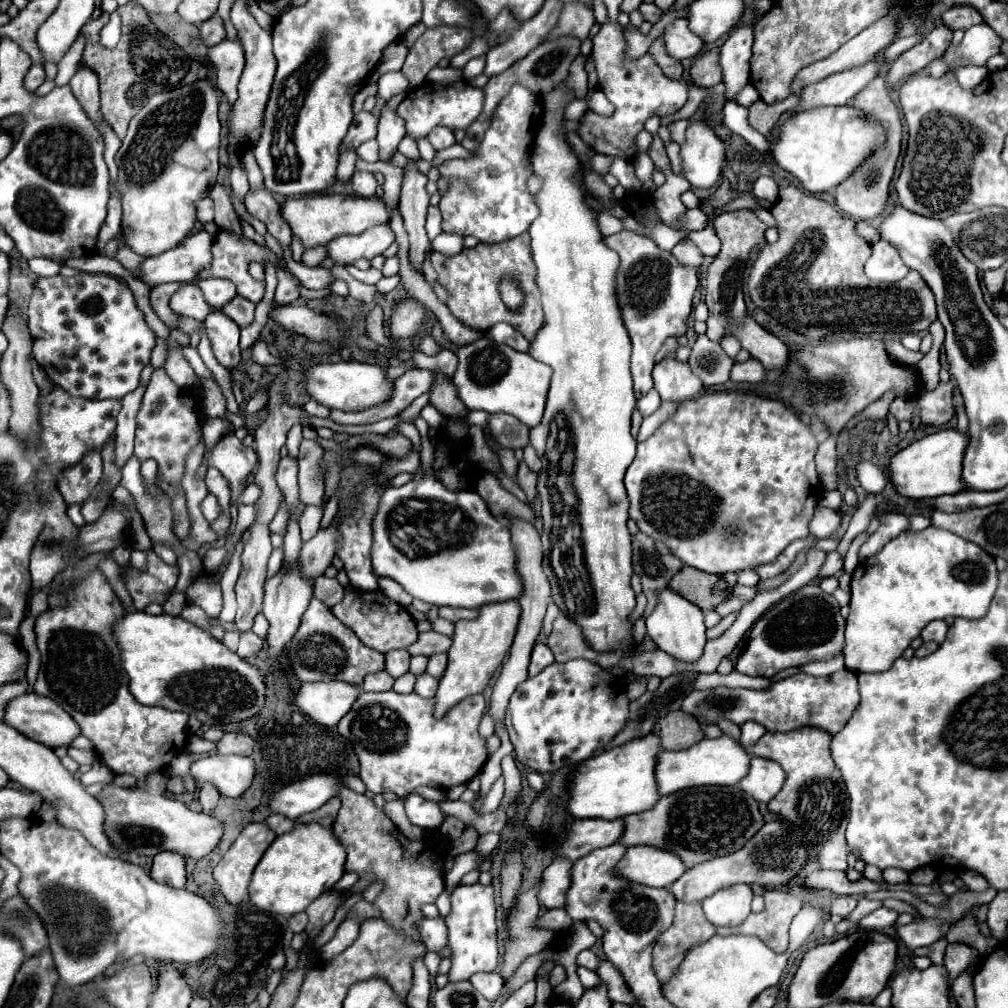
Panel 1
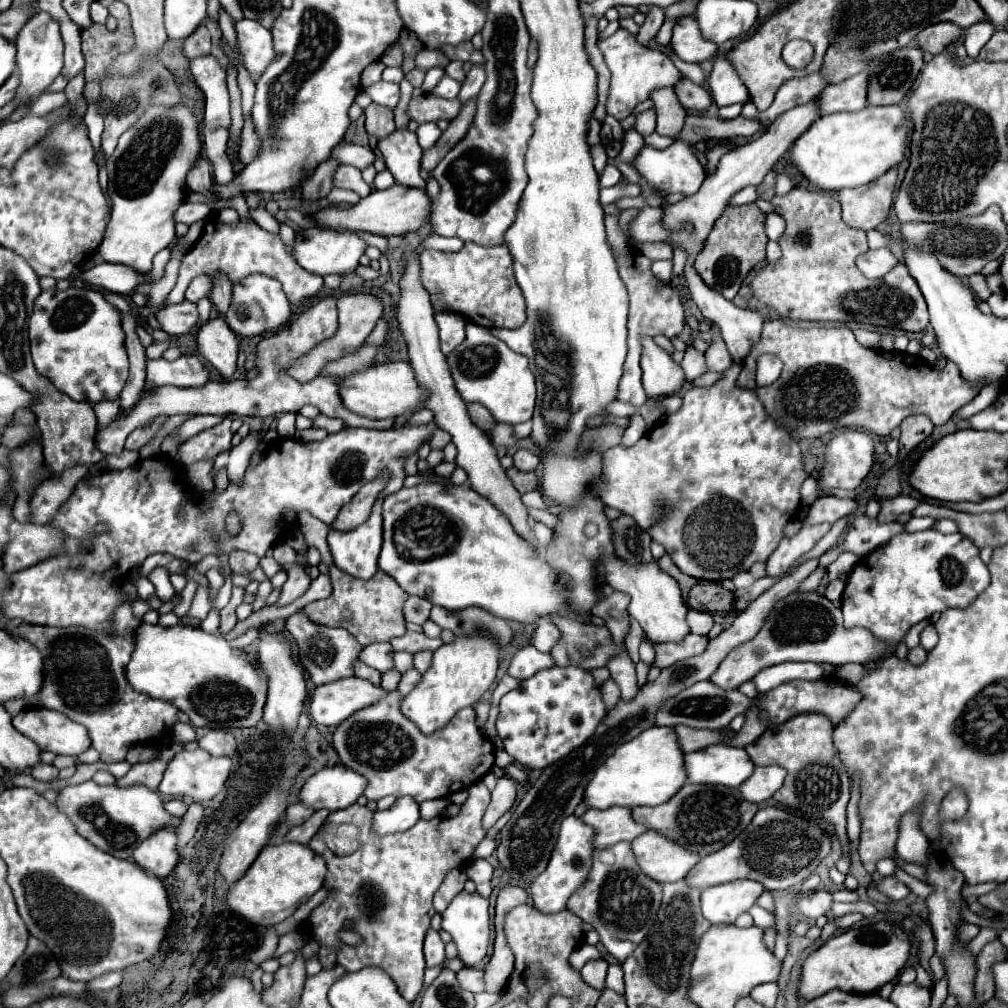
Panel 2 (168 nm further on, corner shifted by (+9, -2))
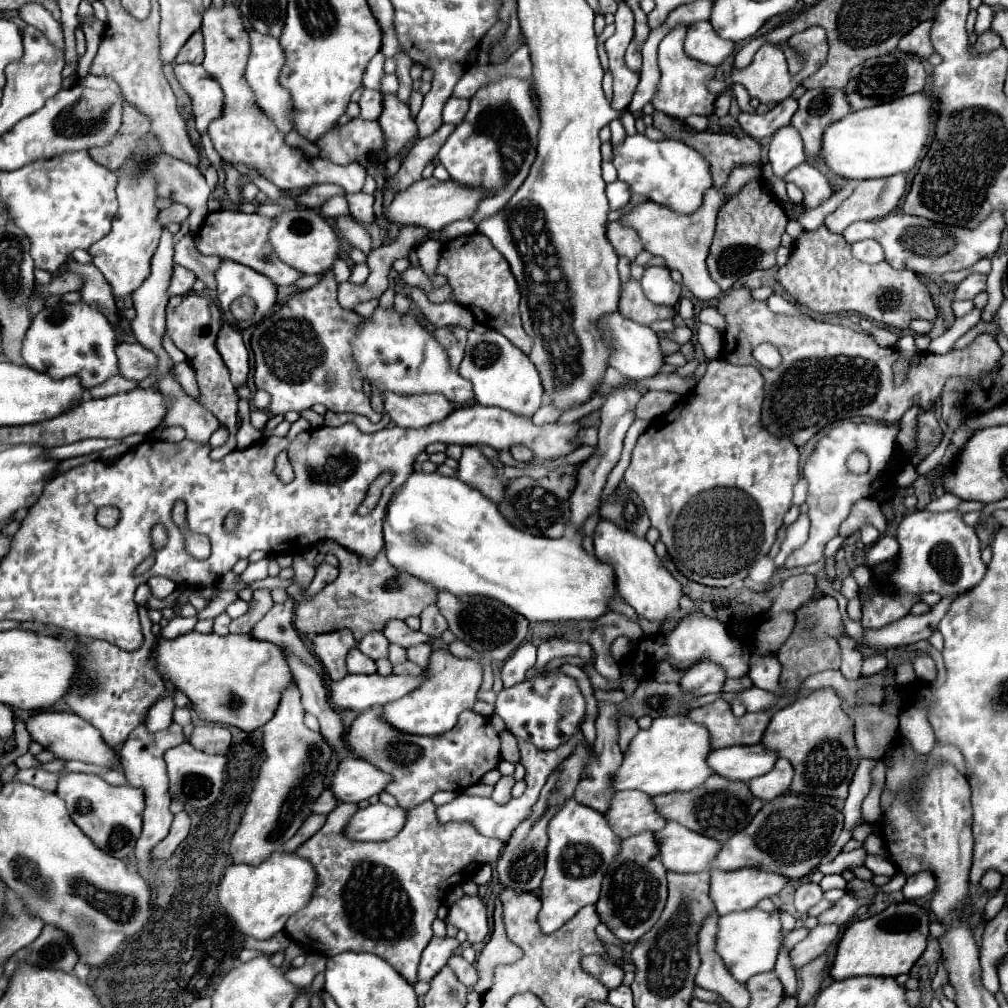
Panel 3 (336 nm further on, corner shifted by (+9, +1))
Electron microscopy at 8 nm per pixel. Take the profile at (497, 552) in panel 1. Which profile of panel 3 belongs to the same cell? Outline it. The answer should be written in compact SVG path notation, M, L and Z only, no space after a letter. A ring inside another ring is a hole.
M414 471L388 503L384 517L384 541L386 557L398 571L430 583L436 591L450 591L456 597L482 595L496 599L528 621L598 619L598 615L608 613L608 601L616 595L612 567L600 563L582 549L580 533L548 539L520 531L502 517L498 507L486 499L482 491L458 477Z

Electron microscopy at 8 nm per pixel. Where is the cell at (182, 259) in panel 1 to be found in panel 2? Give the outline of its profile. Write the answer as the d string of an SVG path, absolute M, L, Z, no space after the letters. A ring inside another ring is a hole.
M100 262L94 268L82 272L82 282L108 290L108 292L116 292L116 294L130 294L138 284L142 284L146 280L146 276L136 274L132 268L122 266L122 264L106 264Z

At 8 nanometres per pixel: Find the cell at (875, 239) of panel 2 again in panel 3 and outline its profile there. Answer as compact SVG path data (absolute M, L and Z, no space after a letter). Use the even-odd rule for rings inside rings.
M994 209L976 229L954 227L954 225L950 227L910 215L888 215L878 221L854 223L845 229L843 236L850 244L864 239L878 241L884 247L888 263L894 269L912 269L914 273L922 275L942 275L948 271L968 269L980 259L994 255L1000 247L1004 227L1006 227L1004 213Z

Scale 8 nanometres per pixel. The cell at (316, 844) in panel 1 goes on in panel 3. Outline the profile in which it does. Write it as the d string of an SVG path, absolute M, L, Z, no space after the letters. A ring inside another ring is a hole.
M272 853L258 867L252 865L228 865L218 889L218 901L232 917L236 927L250 937L268 939L282 931L288 917L300 911L312 897L318 885L318 875L310 861L296 853Z

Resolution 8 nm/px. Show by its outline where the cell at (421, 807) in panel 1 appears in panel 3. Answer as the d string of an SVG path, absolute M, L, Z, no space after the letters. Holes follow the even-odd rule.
M384 803L360 809L348 823L346 835L354 841L386 841L396 837L406 825L408 811Z

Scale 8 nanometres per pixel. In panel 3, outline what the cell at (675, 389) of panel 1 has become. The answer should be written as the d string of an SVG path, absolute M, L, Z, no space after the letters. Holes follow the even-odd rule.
M620 313L606 315L606 319L602 319L602 325L604 325L606 337L610 339L610 343L614 347L612 357L610 357L610 367L618 369L624 377L628 377L632 381L642 381L642 379L648 379L648 377L654 377L660 373L660 369L664 365L664 353L660 349L658 335L650 327L624 319Z

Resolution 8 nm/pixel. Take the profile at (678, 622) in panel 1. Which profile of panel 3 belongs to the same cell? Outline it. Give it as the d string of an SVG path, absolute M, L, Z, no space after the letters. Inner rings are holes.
M602 519L594 533L594 553L598 561L610 563L614 567L618 595L630 607L634 607L640 617L648 621L664 621L680 607L680 597L684 595L682 585L666 571L654 553L654 547L646 539L638 539L636 535L630 535L628 531L622 531L620 527L614 527L614 523Z

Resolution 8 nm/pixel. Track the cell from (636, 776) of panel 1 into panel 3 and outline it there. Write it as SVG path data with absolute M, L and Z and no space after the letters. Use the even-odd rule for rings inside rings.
M658 717L646 731L630 741L620 769L614 773L612 789L638 789L648 797L666 795L672 791L690 791L698 783L704 783L712 771L706 767L706 755L710 753L708 731L702 725L694 725L688 717Z

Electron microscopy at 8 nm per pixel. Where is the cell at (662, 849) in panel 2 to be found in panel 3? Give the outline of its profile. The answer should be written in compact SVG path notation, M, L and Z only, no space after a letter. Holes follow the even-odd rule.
M674 821L666 823L666 827L654 837L658 839L656 845L662 865L676 873L698 873L708 869L720 847L720 843L714 843Z

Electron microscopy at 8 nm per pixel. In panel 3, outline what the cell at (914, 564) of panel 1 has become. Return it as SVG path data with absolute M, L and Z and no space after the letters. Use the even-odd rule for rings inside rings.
M958 511L910 513L898 525L896 539L900 543L898 565L884 581L874 579L872 595L862 603L860 623L864 627L874 629L906 617L912 605L916 605L924 593L938 593L940 597L962 595L974 589L986 575L986 565L980 559L980 541L976 531L974 527L964 525Z

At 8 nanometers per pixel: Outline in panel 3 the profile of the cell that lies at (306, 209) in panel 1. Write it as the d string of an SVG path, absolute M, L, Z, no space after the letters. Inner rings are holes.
M430 177L430 179L420 179L412 183L408 189L396 191L392 203L388 207L382 207L382 213L390 223L396 223L400 227L406 227L406 225L424 227L428 233L434 233L452 221L468 219L476 211L476 205L480 199L482 199L482 191L478 189L466 189L454 181L442 183Z

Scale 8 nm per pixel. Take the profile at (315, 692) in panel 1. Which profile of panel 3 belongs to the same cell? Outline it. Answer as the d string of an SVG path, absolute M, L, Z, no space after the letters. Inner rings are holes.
M426 671L420 677L412 677L412 675L382 677L378 673L346 675L344 679L330 683L328 697L332 707L338 711L350 709L350 711L362 713L370 707L384 707L386 703L408 695L422 683L424 675Z

